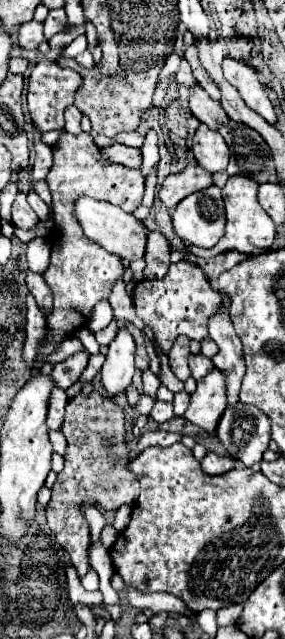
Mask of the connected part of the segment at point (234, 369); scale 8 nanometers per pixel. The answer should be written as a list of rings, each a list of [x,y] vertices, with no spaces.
[[[223,300],[223,310],[209,320],[209,338],[219,346],[219,354],[213,358],[217,370],[225,374],[227,386],[227,406],[235,406],[239,402],[241,378],[245,374],[243,362],[243,346],[237,338],[233,324],[229,320],[229,300]]]

